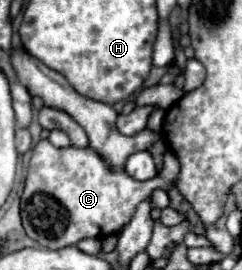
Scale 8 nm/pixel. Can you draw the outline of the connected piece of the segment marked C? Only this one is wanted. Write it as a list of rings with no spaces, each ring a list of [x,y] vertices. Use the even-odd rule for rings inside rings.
[[[40,140],[32,150],[32,160],[28,166],[26,186],[20,198],[20,214],[22,214],[22,226],[28,234],[28,238],[36,240],[42,248],[58,250],[66,246],[74,246],[84,238],[104,238],[108,234],[120,234],[120,230],[132,220],[136,206],[148,196],[160,188],[168,190],[172,184],[176,184],[180,174],[180,162],[174,152],[166,152],[164,158],[164,170],[156,174],[154,178],[140,182],[130,178],[126,172],[114,172],[108,162],[94,150],[94,148],[56,148],[48,140]]]

